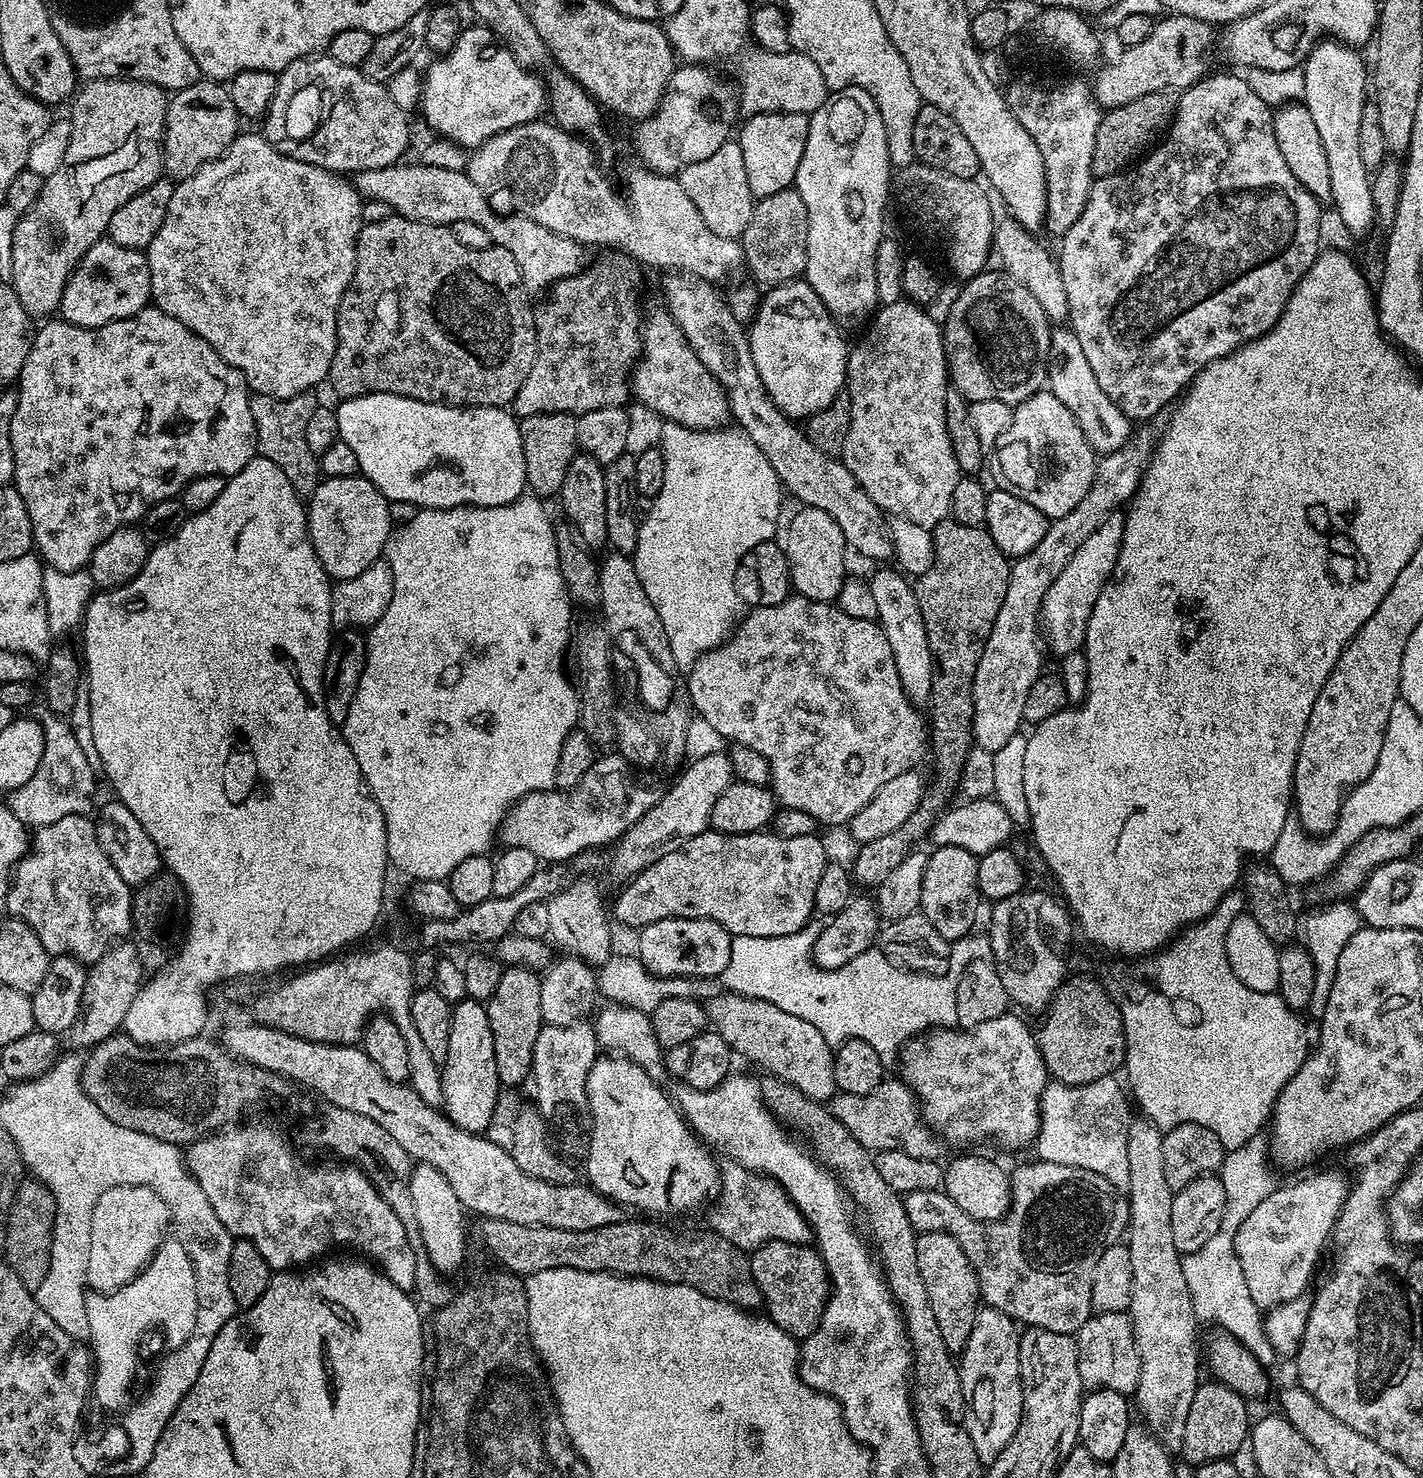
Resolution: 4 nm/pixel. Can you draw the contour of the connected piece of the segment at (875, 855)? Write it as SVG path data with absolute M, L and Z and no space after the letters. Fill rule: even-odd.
M951 518L944 520L941 524L937 524L935 528L931 529L932 533L932 564L926 570L926 574L915 577L914 587L916 589L916 597L918 598L918 606L922 610L922 622L926 622L926 638L930 638L930 650L932 651L932 661L936 664L936 673L932 679L932 698L930 701L930 709L932 708L932 720L930 716L930 752L931 755L936 755L936 781L930 784L930 794L926 794L921 800L918 810L914 810L914 814L910 814L910 818L906 818L906 822L898 830L893 830L890 834L885 834L883 838L878 838L869 844L859 845L858 851L860 853L856 856L856 865L851 865L850 871L854 877L855 883L872 884L871 886L879 886L886 878L890 878L890 874L894 870L898 870L903 860L908 857L911 852L917 847L916 844L920 839L925 839L926 834L931 833L934 822L944 815L946 809L949 807L952 795L956 792L956 787L965 779L964 768L970 762L968 751L973 751L974 741L972 738L972 719L974 718L974 702L972 701L972 687L974 686L974 674L978 670L978 662L982 658L982 650L986 646L986 638L990 638L990 630L994 626L994 618L998 618L998 610L1002 610L1002 598L1006 598L1006 590L1008 583L1012 577L1012 564L1009 557L1004 555L1002 550L998 550L998 546L994 542L994 538L990 538L987 528L981 526L975 528L974 526L962 526L956 520Z

